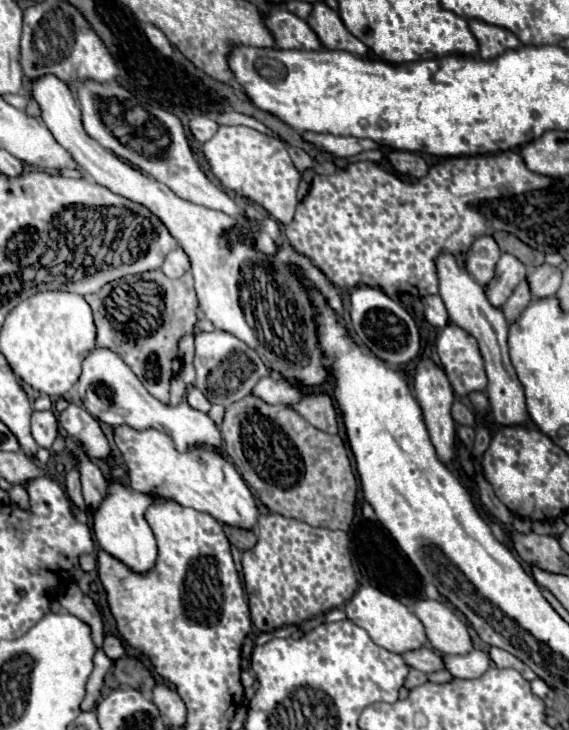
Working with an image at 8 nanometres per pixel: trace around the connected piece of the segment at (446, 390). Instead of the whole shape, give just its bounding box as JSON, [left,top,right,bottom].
[414,360,456,464]

